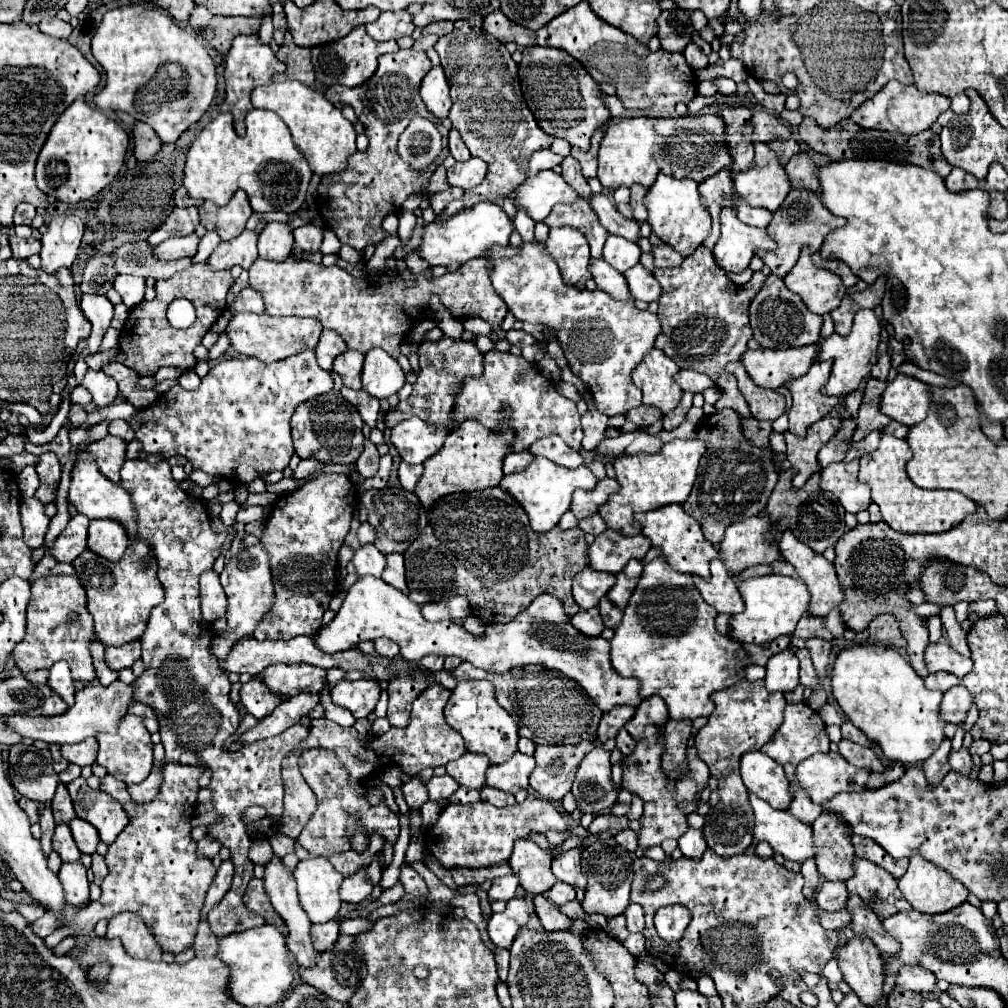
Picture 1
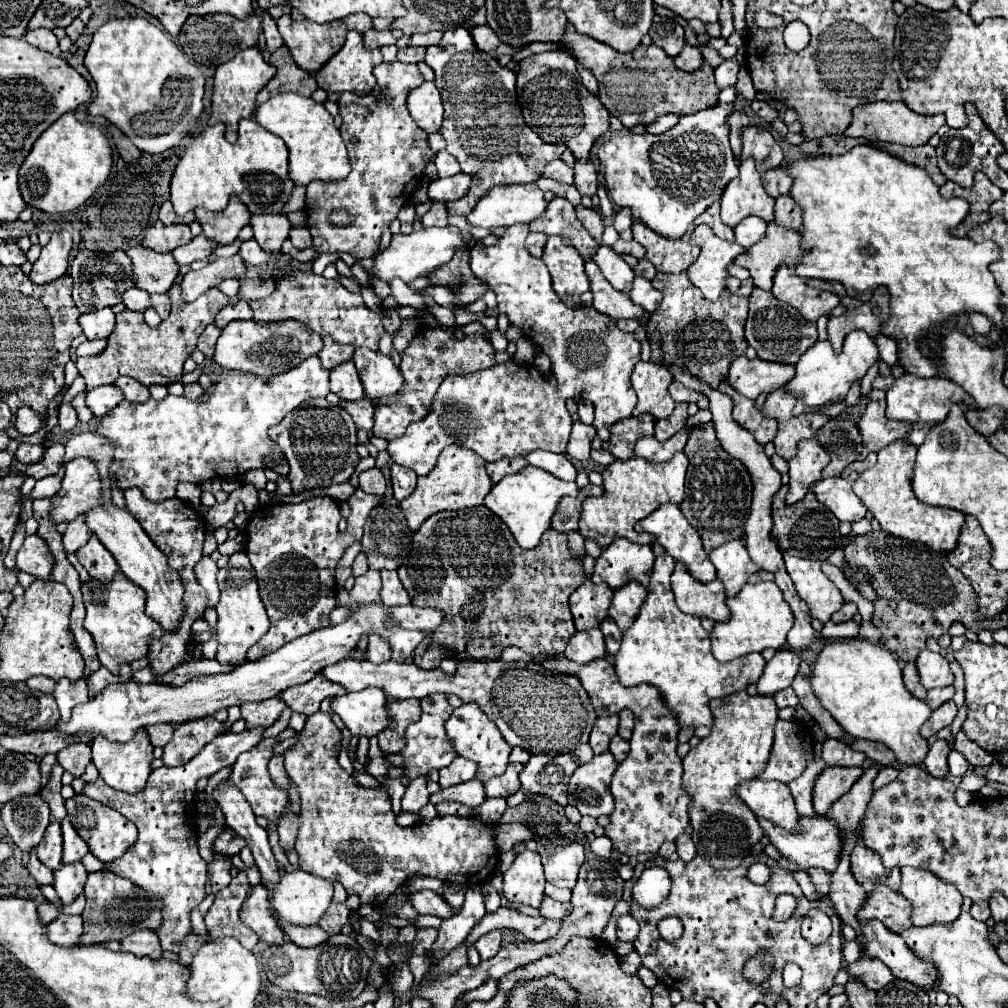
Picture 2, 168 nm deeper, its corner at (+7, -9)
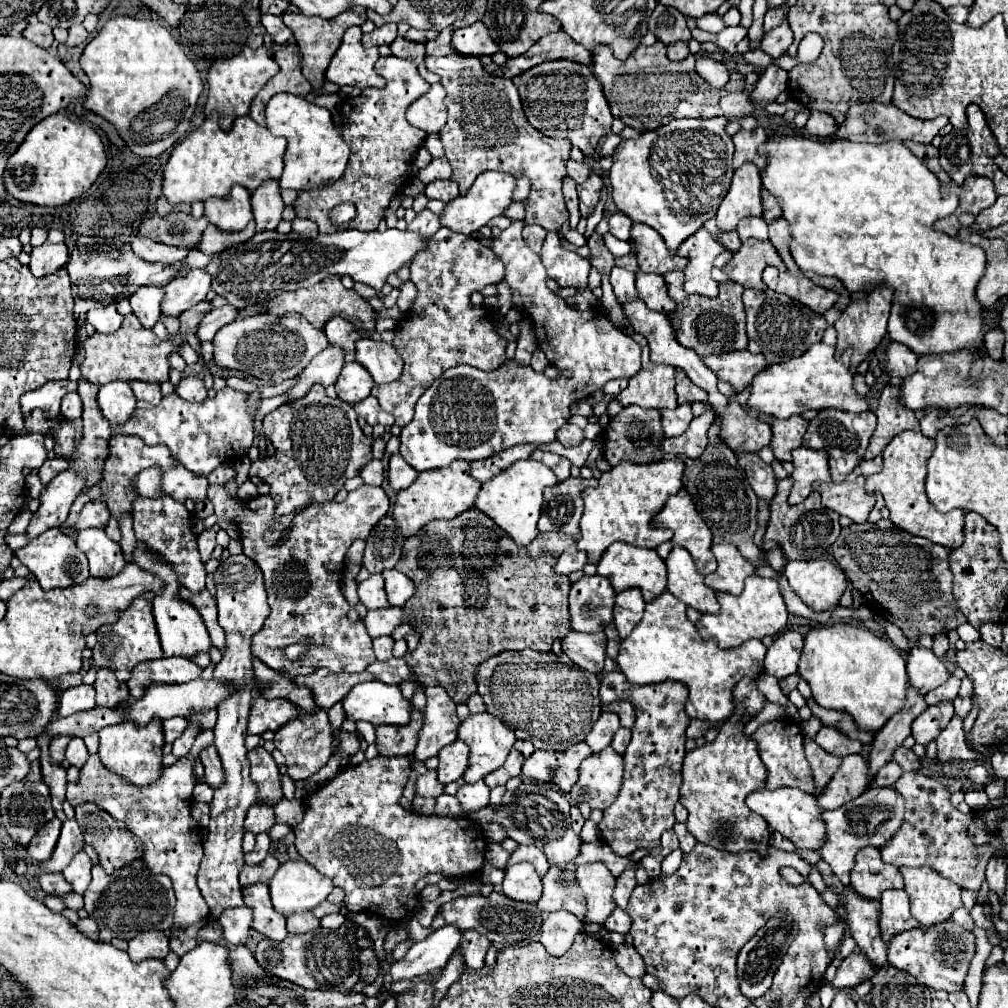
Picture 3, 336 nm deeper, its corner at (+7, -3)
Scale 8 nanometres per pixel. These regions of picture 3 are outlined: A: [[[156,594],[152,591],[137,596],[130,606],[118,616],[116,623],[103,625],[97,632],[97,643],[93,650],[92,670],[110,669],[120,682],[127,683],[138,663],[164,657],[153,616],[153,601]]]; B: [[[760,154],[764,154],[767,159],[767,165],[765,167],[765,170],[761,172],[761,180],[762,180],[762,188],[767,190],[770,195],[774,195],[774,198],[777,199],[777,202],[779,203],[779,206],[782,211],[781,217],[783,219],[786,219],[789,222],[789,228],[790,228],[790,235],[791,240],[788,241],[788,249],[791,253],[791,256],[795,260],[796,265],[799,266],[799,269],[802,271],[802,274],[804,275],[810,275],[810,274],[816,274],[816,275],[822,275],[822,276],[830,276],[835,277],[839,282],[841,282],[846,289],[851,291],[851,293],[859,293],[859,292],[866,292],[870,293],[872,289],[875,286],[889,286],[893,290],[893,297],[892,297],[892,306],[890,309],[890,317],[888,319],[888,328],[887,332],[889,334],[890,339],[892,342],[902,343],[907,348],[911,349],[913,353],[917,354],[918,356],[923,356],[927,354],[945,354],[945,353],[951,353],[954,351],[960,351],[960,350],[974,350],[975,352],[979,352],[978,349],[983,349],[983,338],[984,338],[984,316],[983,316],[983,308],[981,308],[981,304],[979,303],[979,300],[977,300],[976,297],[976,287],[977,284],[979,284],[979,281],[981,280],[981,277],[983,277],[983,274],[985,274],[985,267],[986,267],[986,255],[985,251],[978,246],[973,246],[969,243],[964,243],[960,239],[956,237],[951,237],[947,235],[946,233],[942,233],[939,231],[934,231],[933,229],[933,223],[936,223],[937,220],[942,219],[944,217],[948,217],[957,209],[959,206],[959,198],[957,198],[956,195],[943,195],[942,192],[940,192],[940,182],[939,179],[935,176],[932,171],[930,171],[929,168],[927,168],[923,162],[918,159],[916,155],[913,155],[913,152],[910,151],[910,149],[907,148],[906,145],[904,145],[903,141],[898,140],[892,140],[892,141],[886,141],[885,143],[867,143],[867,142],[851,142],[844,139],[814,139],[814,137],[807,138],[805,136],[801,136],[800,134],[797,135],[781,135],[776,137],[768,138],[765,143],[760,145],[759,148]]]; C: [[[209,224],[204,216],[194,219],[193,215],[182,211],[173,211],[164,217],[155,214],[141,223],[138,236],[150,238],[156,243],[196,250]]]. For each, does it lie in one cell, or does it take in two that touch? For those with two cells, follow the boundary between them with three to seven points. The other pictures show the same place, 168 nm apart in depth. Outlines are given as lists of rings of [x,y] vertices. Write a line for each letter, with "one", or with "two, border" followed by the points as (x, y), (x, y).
A: one
B: one
C: one

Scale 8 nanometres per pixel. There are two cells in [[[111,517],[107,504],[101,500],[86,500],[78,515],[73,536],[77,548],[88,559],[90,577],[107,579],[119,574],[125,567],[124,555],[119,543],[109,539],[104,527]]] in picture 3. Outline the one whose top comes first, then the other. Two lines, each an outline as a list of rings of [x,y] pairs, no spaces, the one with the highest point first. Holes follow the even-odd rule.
[[[86,500],[73,530],[79,532],[90,528],[104,529],[110,519],[109,517],[111,517],[111,512],[104,501]]]
[[[90,528],[73,536],[77,548],[88,559],[90,577],[107,579],[119,574],[125,567],[120,544],[109,539],[105,533],[104,529]]]

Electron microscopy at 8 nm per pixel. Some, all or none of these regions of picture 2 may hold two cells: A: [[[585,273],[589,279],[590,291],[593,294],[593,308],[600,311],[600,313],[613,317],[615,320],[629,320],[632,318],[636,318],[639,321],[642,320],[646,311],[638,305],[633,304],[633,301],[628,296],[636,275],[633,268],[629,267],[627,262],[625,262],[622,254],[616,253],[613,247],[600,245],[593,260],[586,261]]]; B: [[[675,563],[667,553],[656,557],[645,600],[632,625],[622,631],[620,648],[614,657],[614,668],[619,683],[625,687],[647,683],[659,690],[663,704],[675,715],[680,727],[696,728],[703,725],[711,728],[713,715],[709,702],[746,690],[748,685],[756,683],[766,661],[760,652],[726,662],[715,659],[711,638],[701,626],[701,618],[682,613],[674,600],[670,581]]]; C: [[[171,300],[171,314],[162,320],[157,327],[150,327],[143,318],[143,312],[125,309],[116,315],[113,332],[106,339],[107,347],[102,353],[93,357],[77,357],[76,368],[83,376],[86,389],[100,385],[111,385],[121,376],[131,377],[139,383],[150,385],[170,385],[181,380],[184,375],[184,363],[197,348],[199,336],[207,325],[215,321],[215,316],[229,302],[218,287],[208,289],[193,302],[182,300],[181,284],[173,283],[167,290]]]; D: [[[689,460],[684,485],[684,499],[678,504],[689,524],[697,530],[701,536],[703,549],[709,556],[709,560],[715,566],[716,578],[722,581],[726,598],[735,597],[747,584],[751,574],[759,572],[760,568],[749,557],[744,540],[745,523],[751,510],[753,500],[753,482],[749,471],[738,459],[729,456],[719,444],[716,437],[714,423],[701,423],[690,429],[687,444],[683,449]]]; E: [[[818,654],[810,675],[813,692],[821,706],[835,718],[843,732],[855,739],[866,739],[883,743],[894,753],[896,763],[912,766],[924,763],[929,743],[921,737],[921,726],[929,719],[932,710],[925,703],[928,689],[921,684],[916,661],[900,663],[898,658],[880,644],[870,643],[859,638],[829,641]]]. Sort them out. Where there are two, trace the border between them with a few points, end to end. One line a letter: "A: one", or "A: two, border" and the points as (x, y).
A: two, border (592, 261), (610, 284), (627, 294)
B: one
C: one
D: two, border (743, 538), (739, 537), (728, 540), (708, 554)
E: two, border (902, 664), (901, 675), (904, 685), (915, 696), (924, 700)

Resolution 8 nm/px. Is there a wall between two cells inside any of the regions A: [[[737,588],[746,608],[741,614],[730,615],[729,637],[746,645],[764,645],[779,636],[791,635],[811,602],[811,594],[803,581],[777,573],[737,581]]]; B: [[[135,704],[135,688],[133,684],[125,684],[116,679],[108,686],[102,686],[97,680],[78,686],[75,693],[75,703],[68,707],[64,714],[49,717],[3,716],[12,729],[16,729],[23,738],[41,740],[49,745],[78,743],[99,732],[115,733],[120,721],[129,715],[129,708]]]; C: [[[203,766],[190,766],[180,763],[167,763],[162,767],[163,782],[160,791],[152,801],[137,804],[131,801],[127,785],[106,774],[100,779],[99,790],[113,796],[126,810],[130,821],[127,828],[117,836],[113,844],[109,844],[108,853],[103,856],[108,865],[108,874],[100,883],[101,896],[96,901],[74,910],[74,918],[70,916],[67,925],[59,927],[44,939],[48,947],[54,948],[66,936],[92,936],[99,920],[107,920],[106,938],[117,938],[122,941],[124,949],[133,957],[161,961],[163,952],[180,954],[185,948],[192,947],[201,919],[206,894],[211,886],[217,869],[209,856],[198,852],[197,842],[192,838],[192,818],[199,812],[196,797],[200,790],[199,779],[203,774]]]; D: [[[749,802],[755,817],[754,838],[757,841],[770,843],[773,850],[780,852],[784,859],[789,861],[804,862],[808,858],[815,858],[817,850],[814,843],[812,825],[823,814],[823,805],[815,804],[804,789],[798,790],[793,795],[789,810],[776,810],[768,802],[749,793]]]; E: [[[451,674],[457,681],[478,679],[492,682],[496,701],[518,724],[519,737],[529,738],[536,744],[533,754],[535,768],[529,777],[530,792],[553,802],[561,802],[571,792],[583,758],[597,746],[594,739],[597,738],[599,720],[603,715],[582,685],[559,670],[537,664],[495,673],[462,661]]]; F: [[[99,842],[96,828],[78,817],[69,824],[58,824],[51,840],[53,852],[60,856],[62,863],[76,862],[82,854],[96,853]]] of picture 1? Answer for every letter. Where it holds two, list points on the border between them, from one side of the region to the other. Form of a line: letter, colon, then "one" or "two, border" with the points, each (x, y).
A: one
B: one
C: two, border (108, 921), (121, 911), (132, 911), (148, 926), (163, 951)
D: two, border (788, 811), (799, 818), (810, 825)
E: two, border (593, 740), (582, 740), (575, 744), (536, 745)
F: two, border (69, 824), (68, 827), (75, 846), (82, 853)

